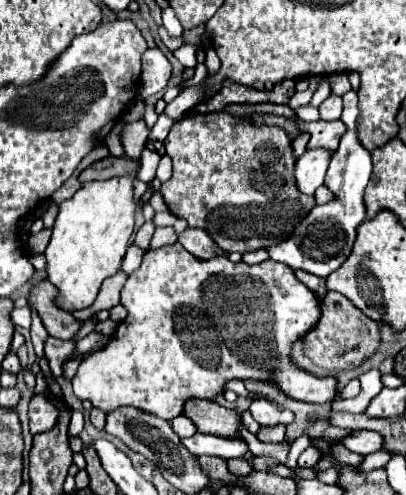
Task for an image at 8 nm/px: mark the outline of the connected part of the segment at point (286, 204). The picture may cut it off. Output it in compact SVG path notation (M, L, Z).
M226 111L190 115L174 123L174 129L166 137L164 145L166 153L172 157L174 173L166 183L160 185L160 189L154 189L150 183L136 179L136 201L148 189L160 193L176 217L186 219L188 227L204 229L218 243L218 247L224 249L224 253L250 253L272 247L272 243L282 243L282 239L288 239L290 231L294 231L296 225L310 213L310 207L316 205L316 199L312 195L302 195L294 187L296 157L292 139L278 125L256 125L252 119L242 119Z

